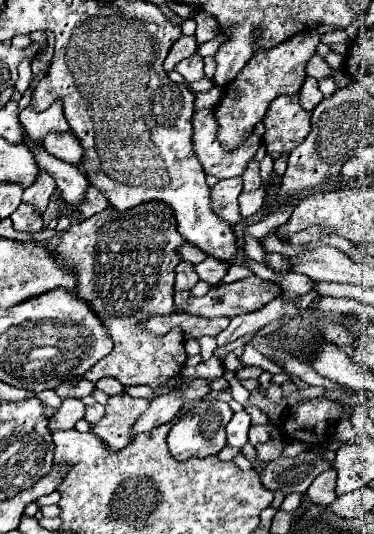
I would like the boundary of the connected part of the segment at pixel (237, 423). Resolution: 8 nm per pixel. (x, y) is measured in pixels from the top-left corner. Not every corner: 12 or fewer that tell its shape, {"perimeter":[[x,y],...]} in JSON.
{"perimeter":[[240,410],[228,422],[228,444],[248,442],[250,414]]}

